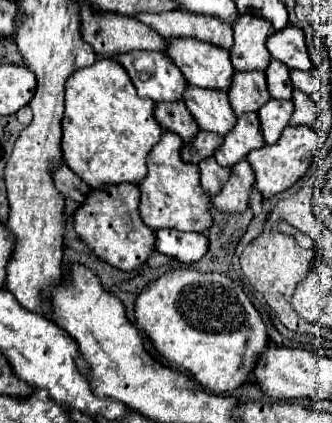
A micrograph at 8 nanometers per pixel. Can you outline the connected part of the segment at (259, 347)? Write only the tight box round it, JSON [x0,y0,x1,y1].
[135,268,269,394]

